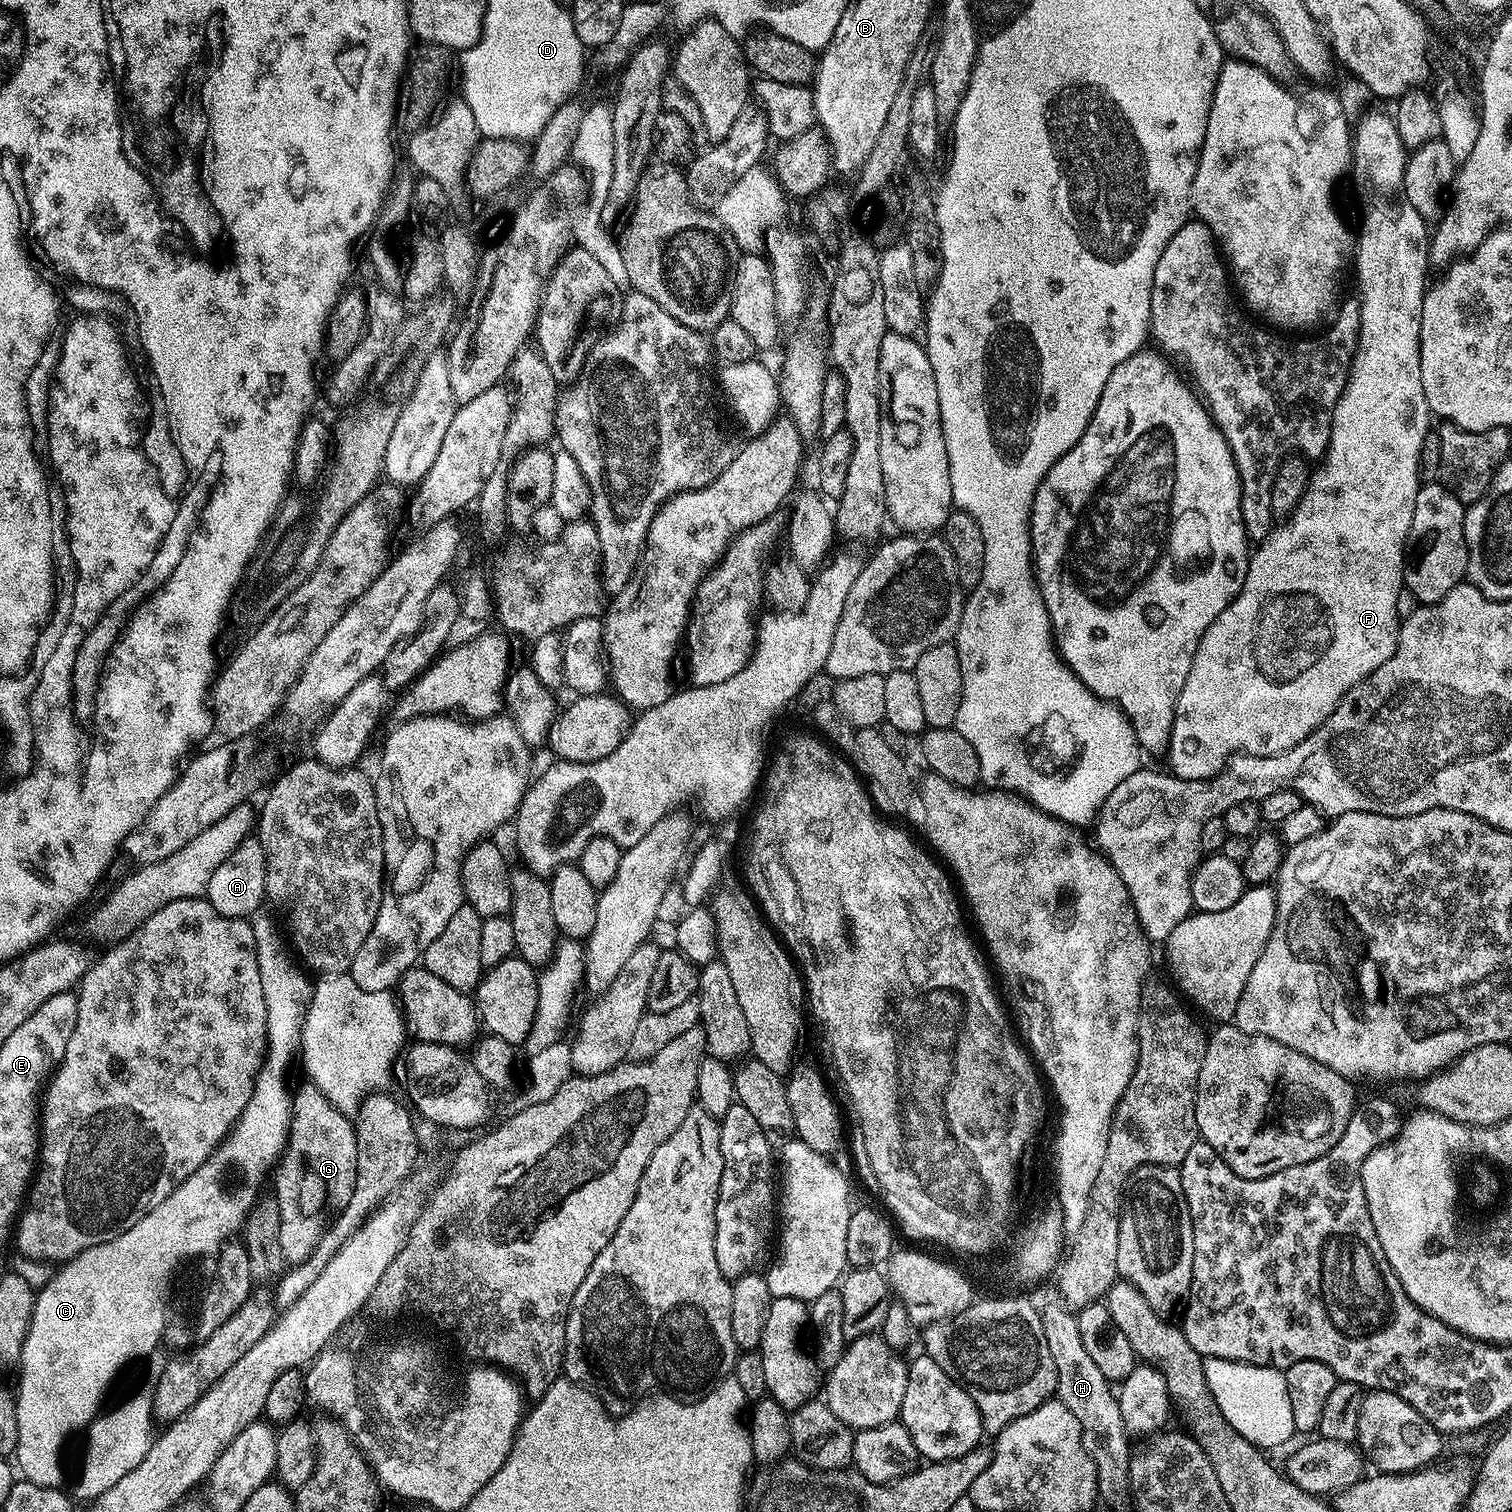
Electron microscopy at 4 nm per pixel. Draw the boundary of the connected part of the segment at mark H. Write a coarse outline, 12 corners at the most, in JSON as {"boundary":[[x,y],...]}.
{"boundary":[[1071,1309],[1040,1321],[1056,1399],[1077,1418],[1101,1499],[1127,1497],[1132,1444]]}

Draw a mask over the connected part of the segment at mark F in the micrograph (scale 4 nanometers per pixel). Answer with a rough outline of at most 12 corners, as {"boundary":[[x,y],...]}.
{"boundary":[[1354,124],[1360,349],[1295,514],[1176,699],[1211,779],[1394,654],[1430,431],[1430,228]]}

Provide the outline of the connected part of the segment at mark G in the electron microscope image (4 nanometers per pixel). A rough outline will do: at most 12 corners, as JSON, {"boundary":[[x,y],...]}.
{"boundary":[[314,1083],[291,1093],[274,1172],[282,1254],[318,1246],[356,1181],[356,1129]]}

